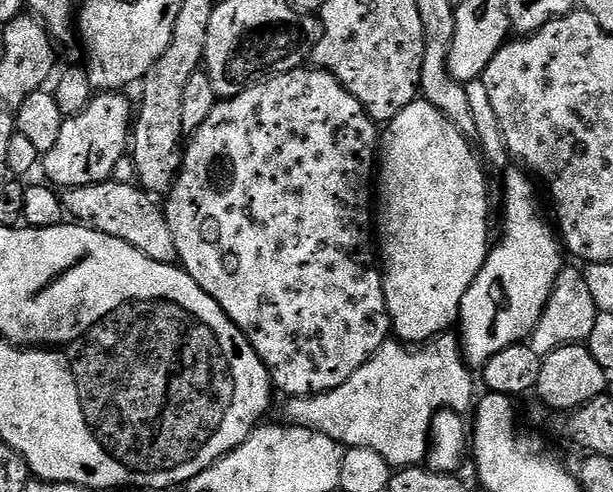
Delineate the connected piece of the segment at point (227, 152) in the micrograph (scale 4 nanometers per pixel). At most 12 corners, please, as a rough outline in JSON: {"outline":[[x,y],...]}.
{"outline":[[326,69],[218,100],[163,201],[278,394],[390,340],[378,122]]}

